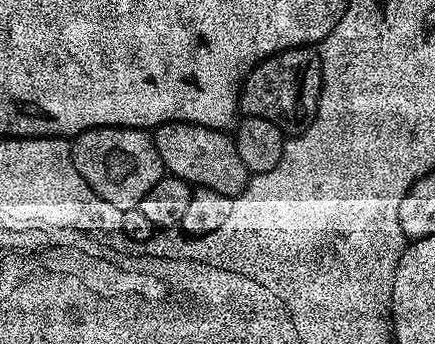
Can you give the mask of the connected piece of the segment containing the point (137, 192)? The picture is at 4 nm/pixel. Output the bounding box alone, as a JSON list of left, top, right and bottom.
[72,127,166,211]

